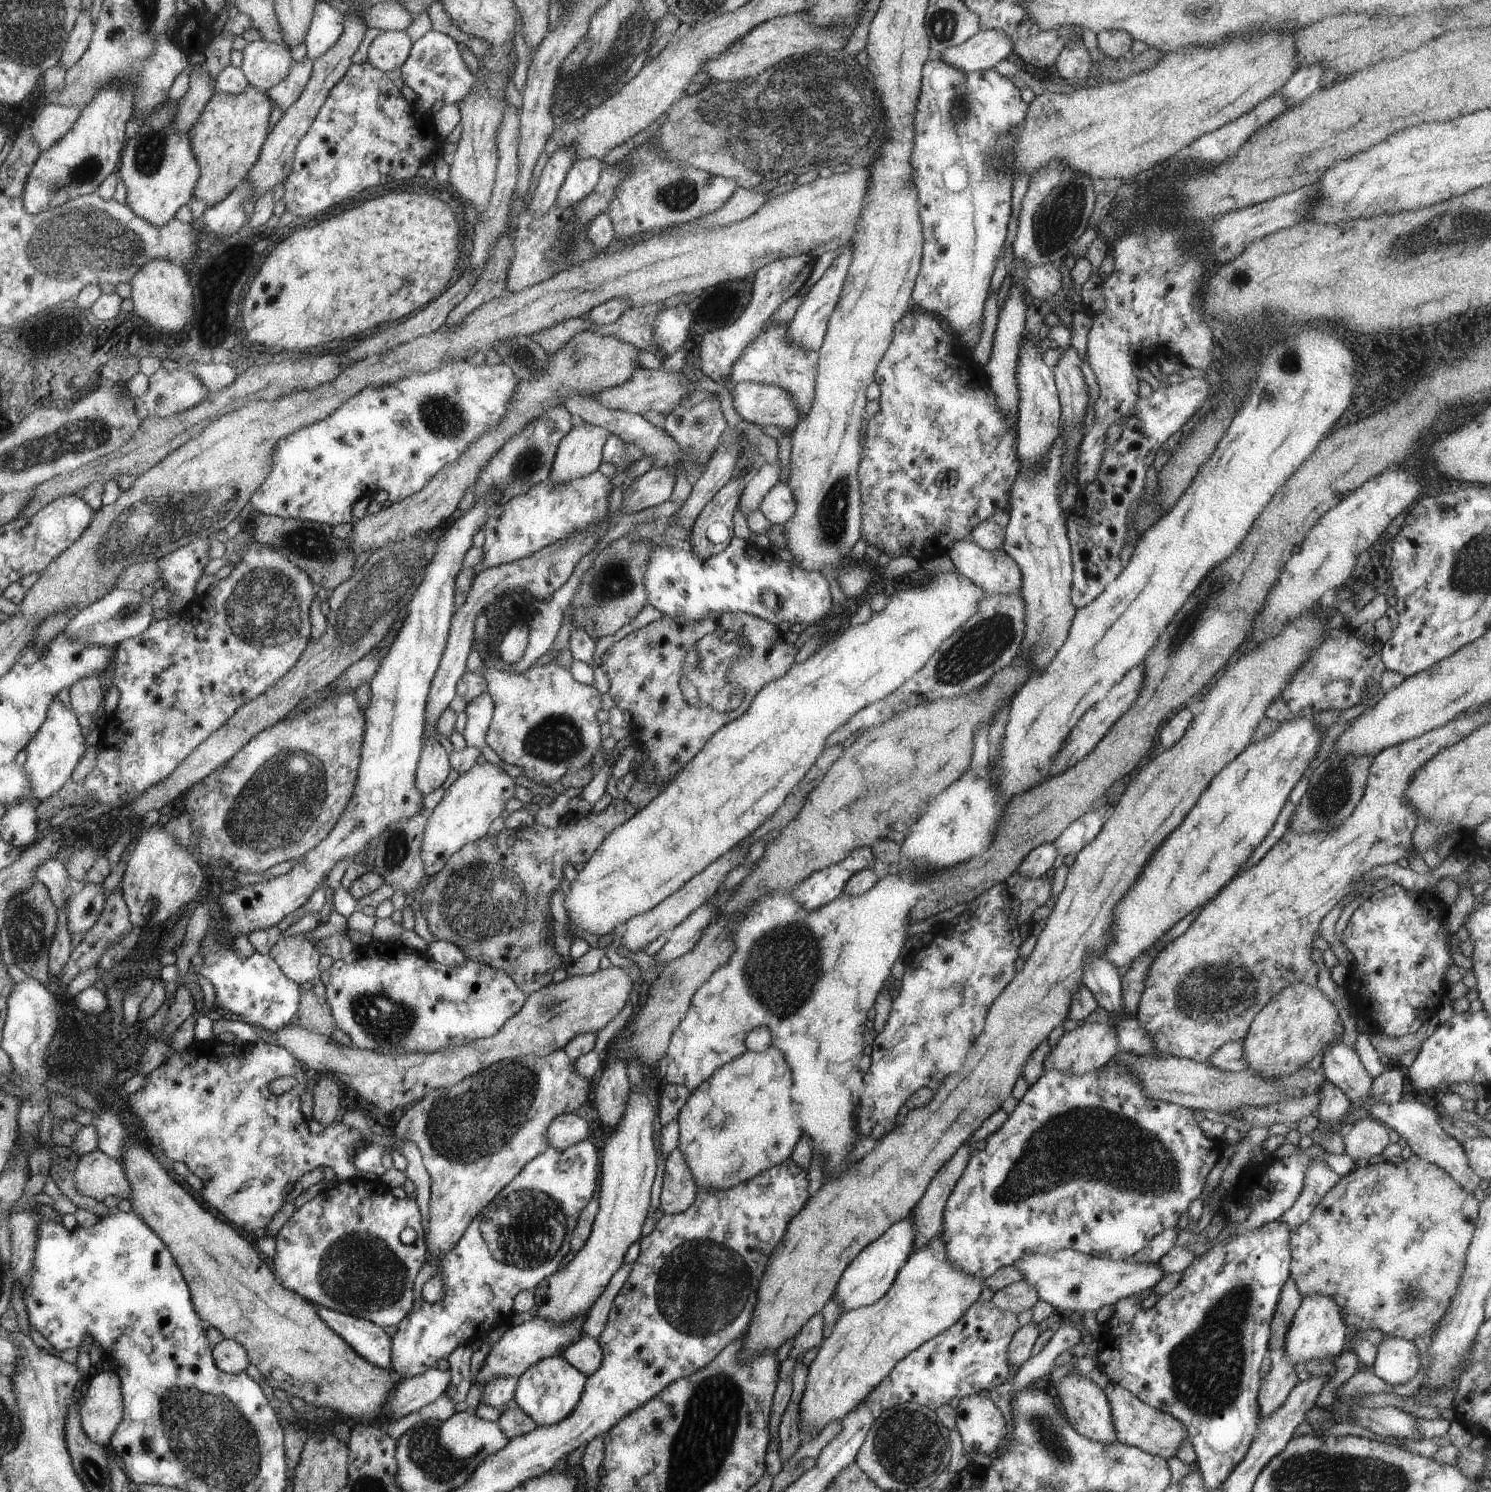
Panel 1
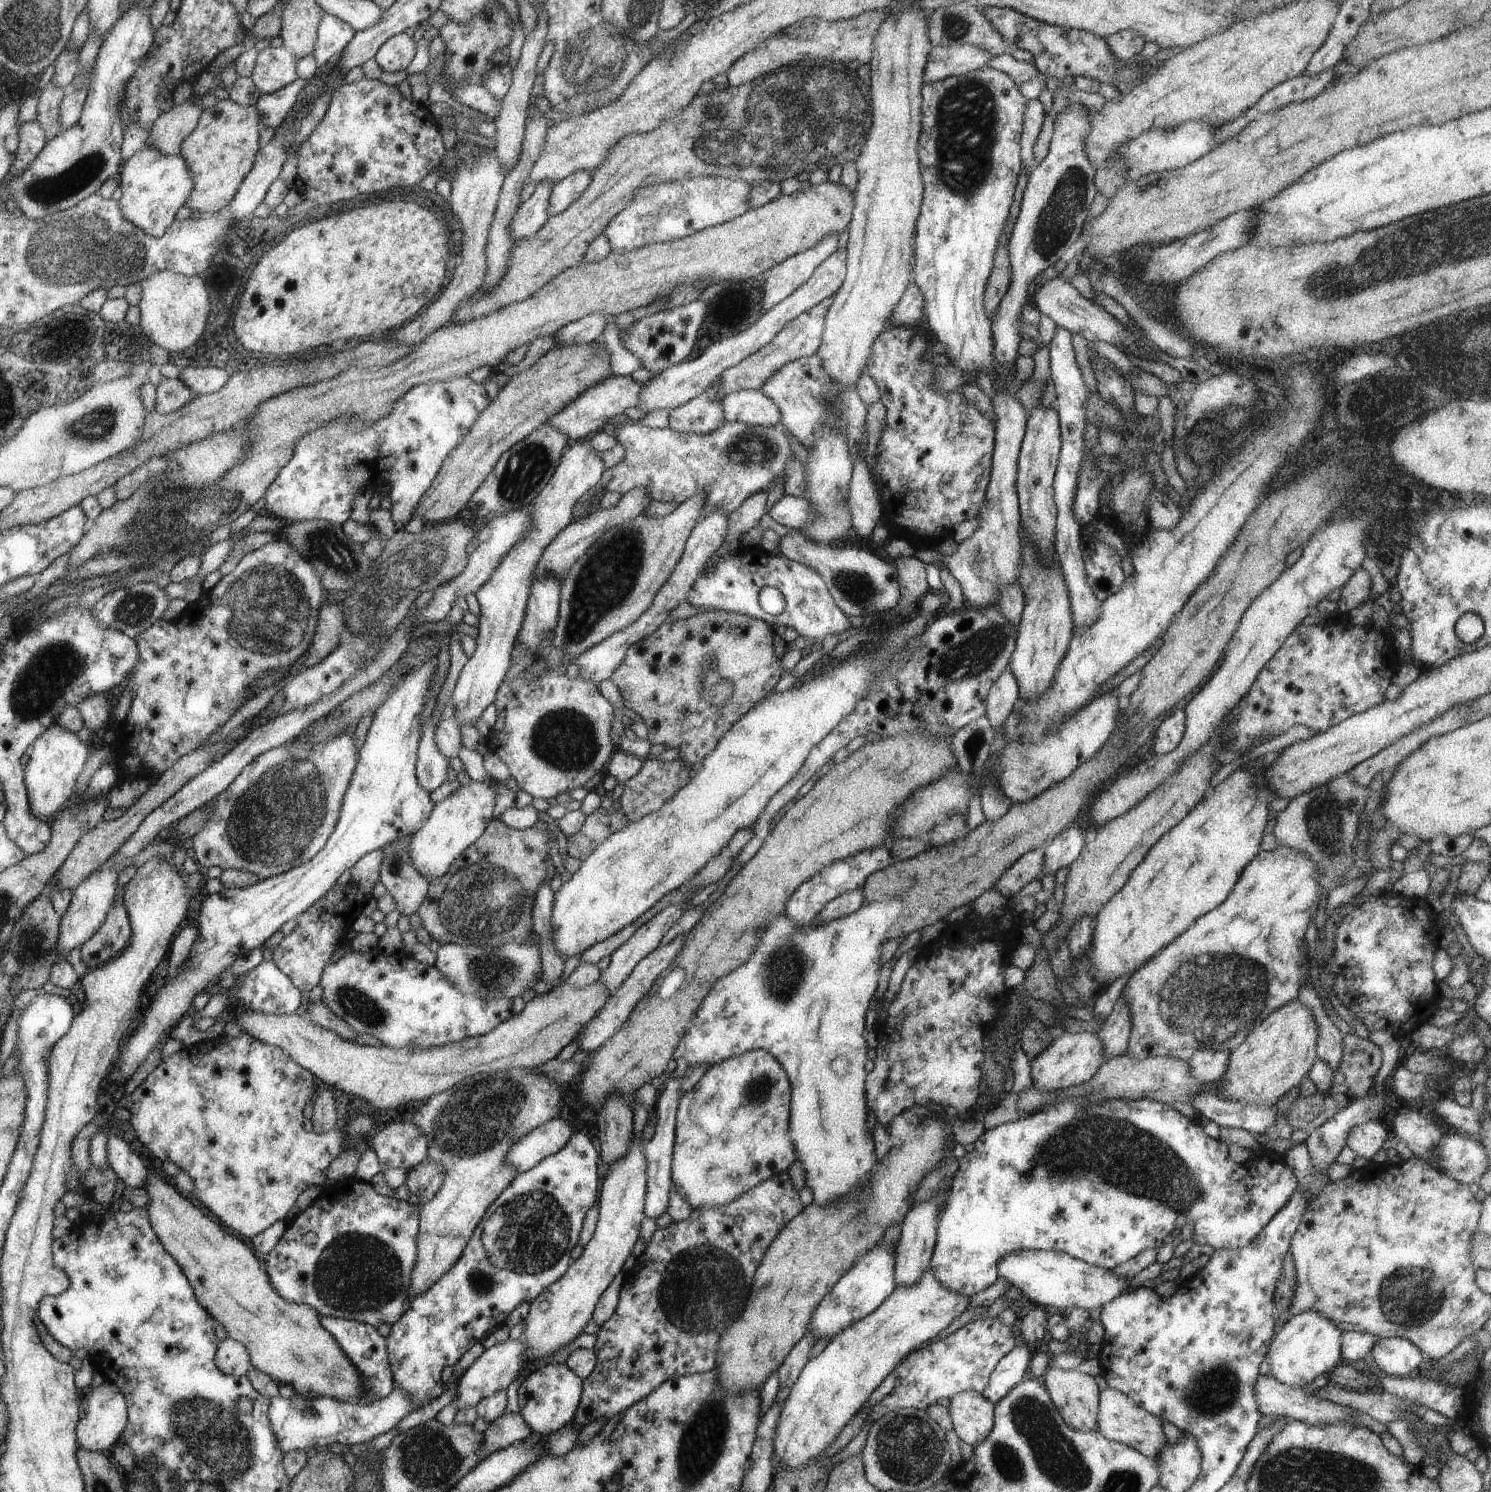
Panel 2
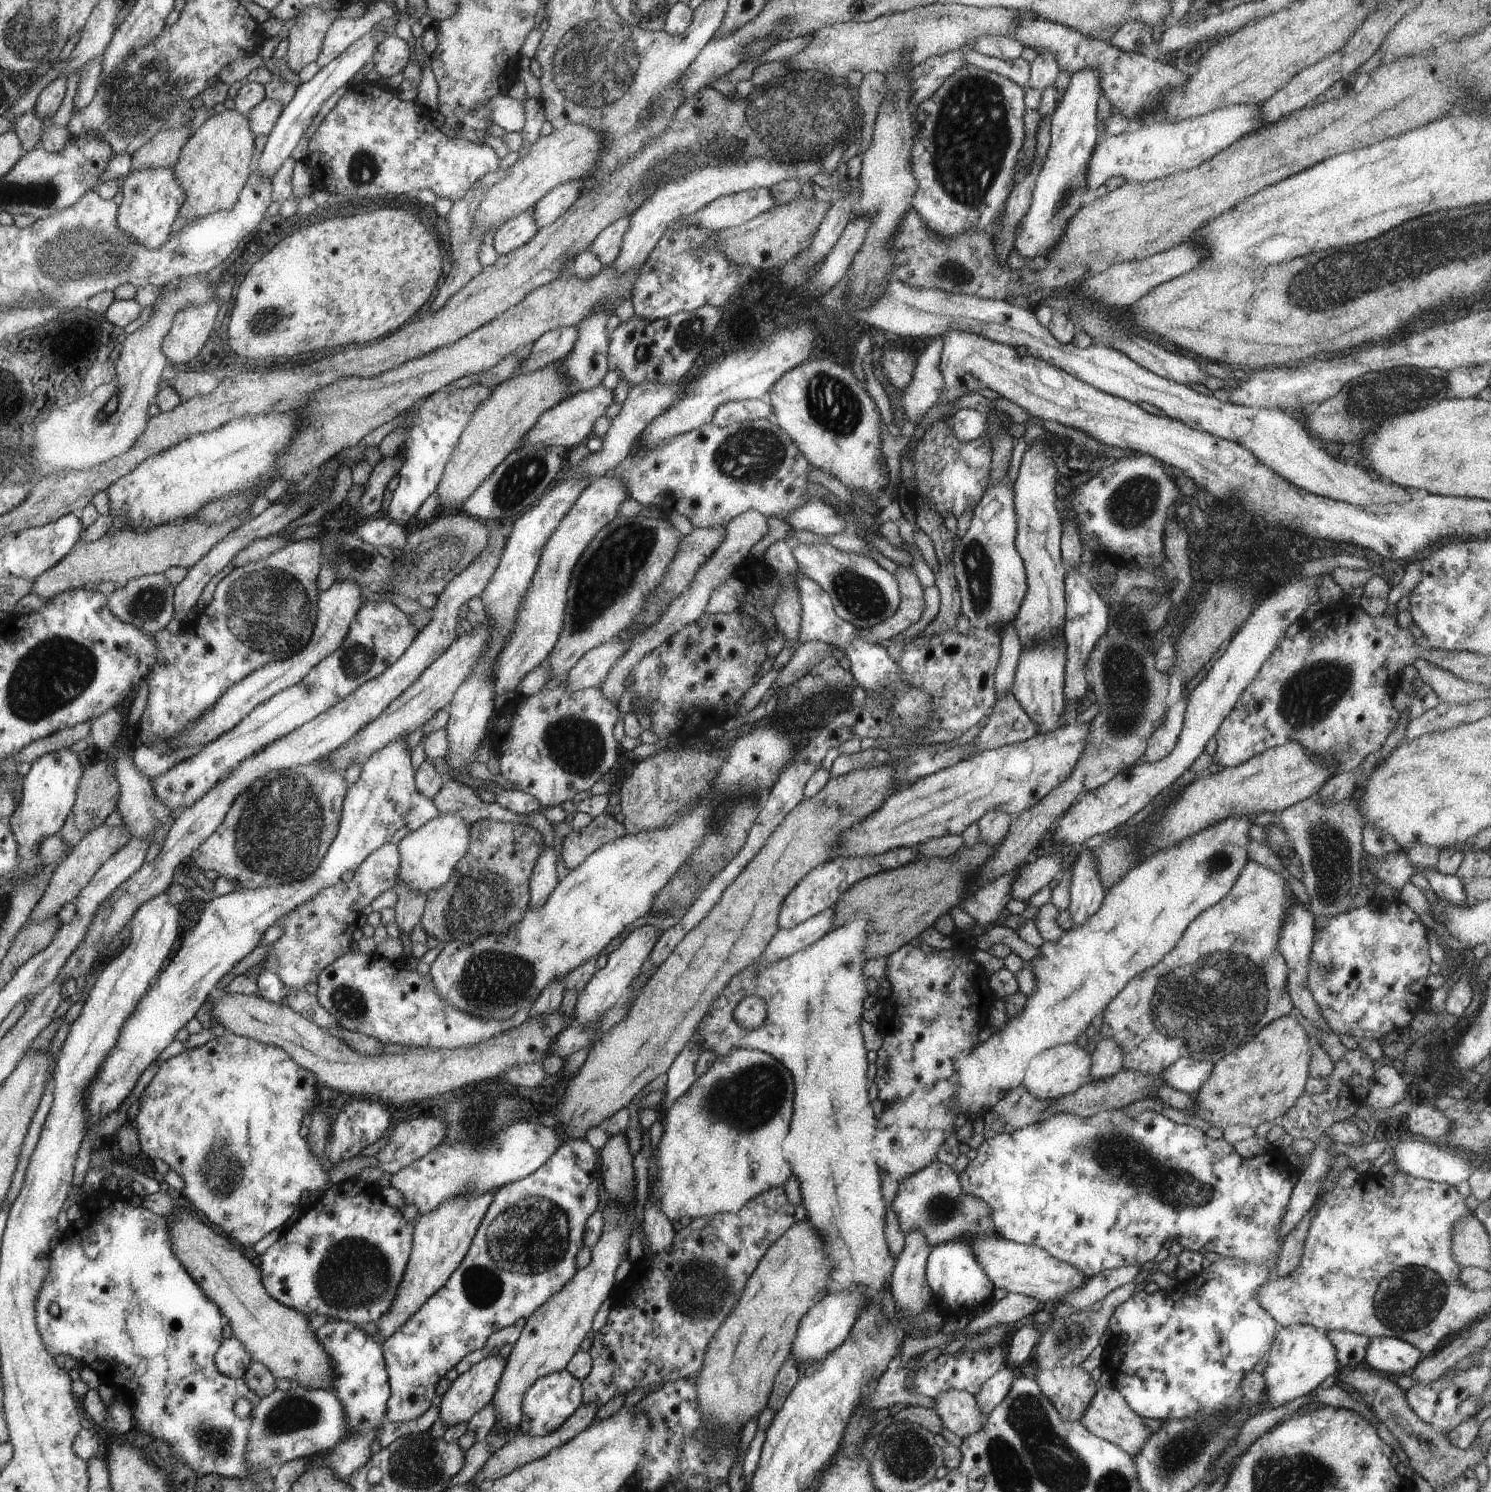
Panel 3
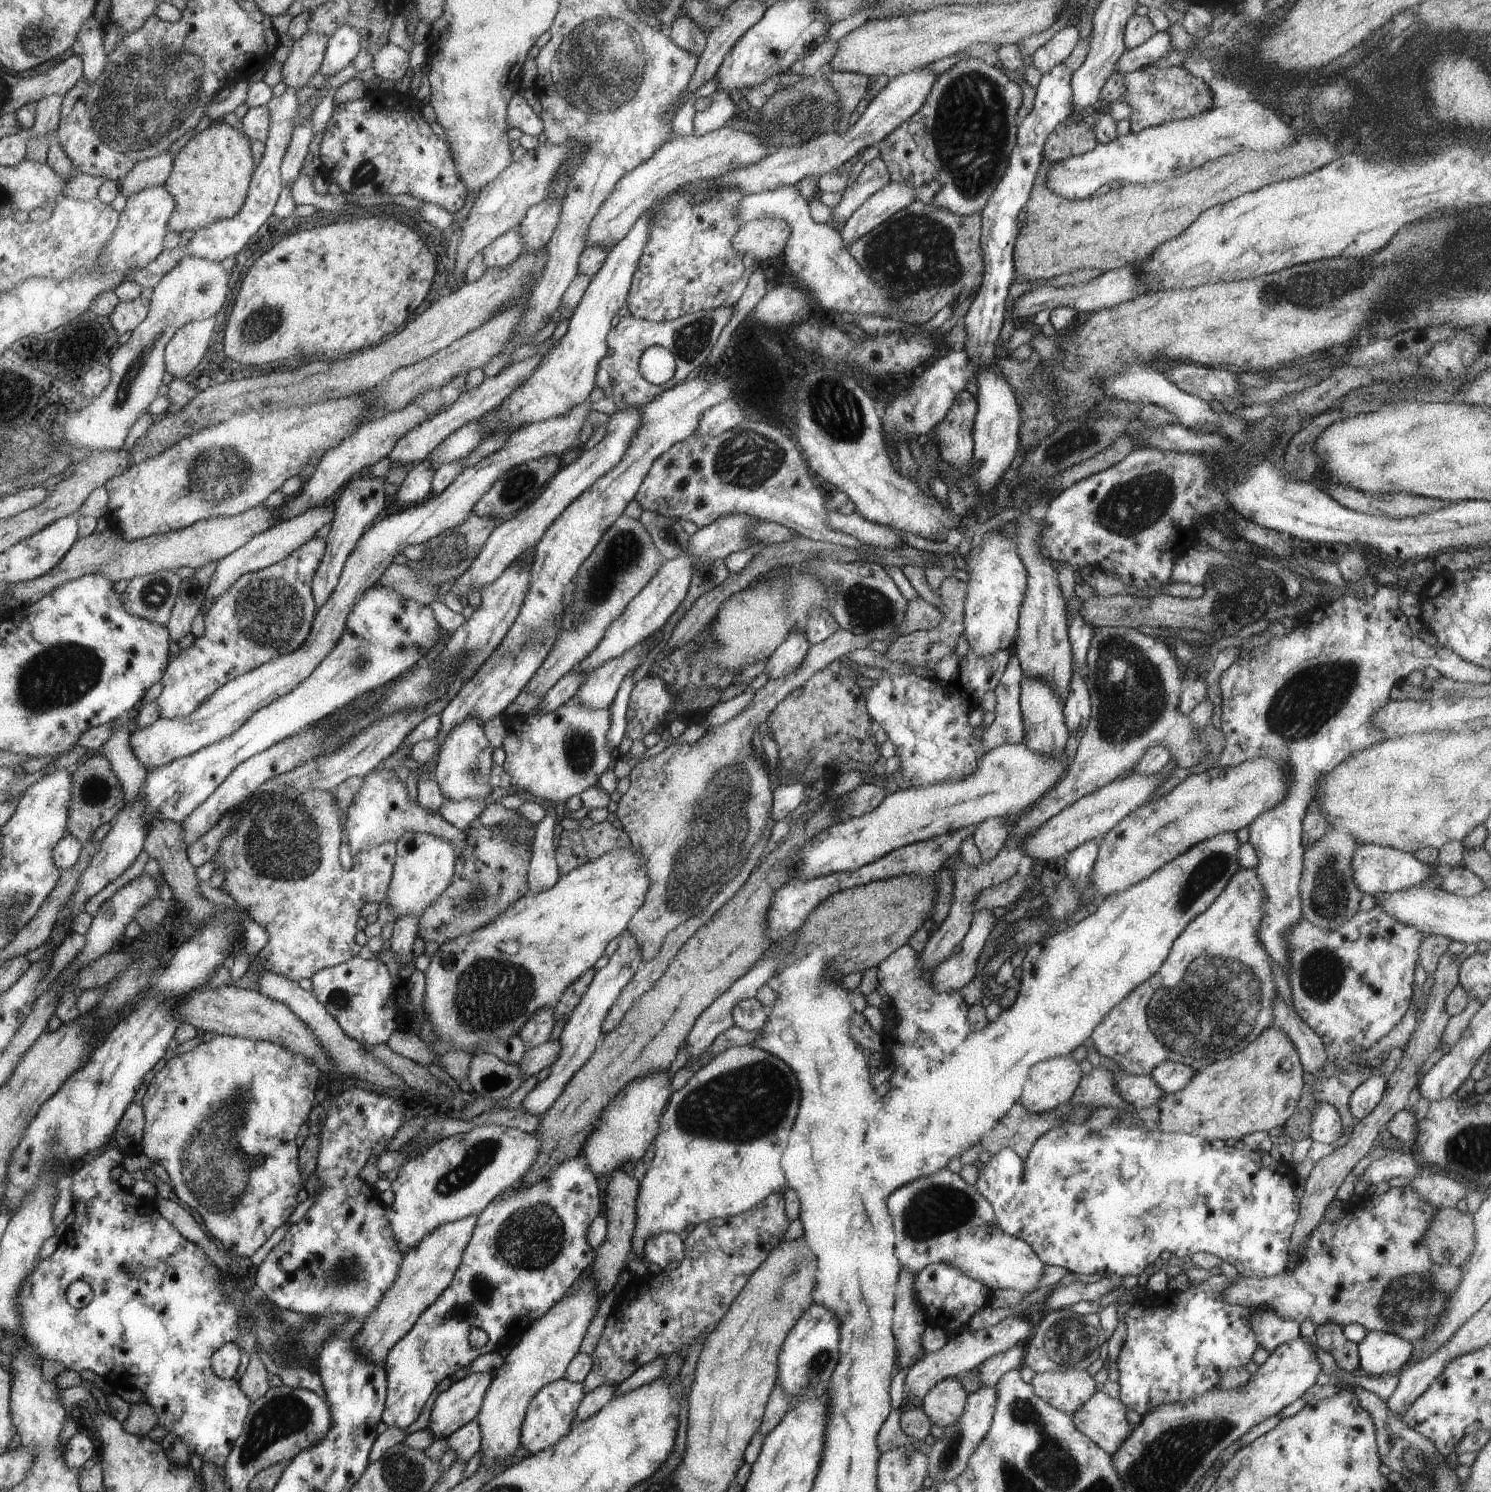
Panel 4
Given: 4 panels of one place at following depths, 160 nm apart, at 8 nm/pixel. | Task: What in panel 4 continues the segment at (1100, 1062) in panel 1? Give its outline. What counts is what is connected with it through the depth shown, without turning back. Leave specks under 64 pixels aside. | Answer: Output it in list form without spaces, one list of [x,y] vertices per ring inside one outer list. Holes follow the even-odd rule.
[[[1056,1056],[1055,1058],[1048,1058],[1048,1060],[1042,1060],[1029,1069],[1019,1099],[1020,1104],[1024,1104],[1028,1112],[1038,1114],[1038,1112],[1049,1112],[1059,1105],[1069,1103],[1080,1085],[1082,1076],[1080,1063],[1074,1060],[1072,1056]]]

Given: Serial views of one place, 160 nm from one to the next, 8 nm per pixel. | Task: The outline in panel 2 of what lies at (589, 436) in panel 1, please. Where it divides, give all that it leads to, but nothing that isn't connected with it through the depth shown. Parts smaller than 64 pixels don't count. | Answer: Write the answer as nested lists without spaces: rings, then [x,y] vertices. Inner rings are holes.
[[[588,440],[574,441],[562,457],[553,478],[546,483],[540,496],[527,507],[527,513],[533,519],[533,527],[516,546],[509,550],[497,566],[493,576],[475,593],[480,605],[478,637],[476,649],[462,668],[456,686],[450,697],[454,704],[454,718],[459,724],[472,725],[478,721],[482,713],[497,700],[496,692],[501,688],[502,680],[513,664],[513,649],[520,636],[524,624],[525,612],[528,608],[529,594],[535,580],[535,569],[548,546],[557,538],[573,520],[573,510],[578,501],[591,489],[600,485],[601,478],[607,469],[600,457],[595,454]]]

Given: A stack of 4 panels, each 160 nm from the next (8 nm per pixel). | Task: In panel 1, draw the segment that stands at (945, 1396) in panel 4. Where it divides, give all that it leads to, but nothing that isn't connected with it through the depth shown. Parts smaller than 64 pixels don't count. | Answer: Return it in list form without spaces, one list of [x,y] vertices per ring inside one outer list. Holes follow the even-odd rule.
[[[965,1396],[955,1409],[955,1429],[960,1433],[967,1455],[971,1452],[990,1455],[998,1449],[998,1443],[1002,1444],[1007,1434],[1006,1422],[989,1396]]]

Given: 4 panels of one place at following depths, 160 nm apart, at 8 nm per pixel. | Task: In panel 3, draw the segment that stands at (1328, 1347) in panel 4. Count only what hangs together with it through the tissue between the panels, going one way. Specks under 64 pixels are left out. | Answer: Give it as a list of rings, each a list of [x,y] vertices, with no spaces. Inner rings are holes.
[[[1330,1331],[1326,1334],[1335,1346],[1341,1370],[1356,1369],[1364,1365],[1363,1360],[1370,1337],[1348,1331]]]

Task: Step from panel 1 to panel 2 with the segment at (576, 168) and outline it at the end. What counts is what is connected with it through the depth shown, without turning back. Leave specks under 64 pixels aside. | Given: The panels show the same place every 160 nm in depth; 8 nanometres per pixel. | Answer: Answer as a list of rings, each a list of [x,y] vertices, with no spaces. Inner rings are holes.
[[[578,171],[552,186],[547,208],[549,216],[564,212],[588,188],[591,174],[591,171]]]

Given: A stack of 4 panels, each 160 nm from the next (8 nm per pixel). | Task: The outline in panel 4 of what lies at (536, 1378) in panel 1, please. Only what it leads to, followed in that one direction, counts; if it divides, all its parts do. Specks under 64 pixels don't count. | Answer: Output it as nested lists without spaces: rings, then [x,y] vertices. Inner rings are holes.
[[[565,1377],[555,1382],[548,1382],[538,1390],[537,1397],[530,1402],[529,1410],[526,1410],[524,1425],[521,1428],[521,1446],[524,1446],[530,1455],[557,1445],[570,1433],[570,1430],[573,1430],[574,1416],[585,1398],[584,1391],[582,1383],[570,1382]]]

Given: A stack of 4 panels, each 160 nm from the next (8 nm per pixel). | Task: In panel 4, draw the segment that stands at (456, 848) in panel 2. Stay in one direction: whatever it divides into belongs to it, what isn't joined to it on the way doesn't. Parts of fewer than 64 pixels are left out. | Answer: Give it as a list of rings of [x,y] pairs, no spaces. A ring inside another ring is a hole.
[[[406,832],[396,842],[396,859],[385,901],[394,908],[396,919],[400,916],[414,916],[420,919],[424,910],[452,885],[456,873],[458,853],[456,848],[434,834]]]

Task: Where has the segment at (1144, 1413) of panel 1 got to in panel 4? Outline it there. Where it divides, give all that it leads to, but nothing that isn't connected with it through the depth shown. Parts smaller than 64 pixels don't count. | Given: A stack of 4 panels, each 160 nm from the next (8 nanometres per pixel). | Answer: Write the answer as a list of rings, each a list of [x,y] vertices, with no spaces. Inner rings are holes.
[[[1096,1392],[1072,1415],[1074,1425],[1108,1454],[1116,1454],[1134,1426],[1128,1422],[1126,1406],[1118,1398]]]

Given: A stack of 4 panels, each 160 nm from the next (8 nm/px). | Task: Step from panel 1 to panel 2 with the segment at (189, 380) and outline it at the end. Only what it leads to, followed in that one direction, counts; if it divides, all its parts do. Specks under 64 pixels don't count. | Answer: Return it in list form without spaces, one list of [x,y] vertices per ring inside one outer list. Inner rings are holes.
[[[162,377],[156,387],[155,409],[160,414],[166,414],[181,409],[187,402],[194,398],[193,391],[178,379],[167,379]]]

